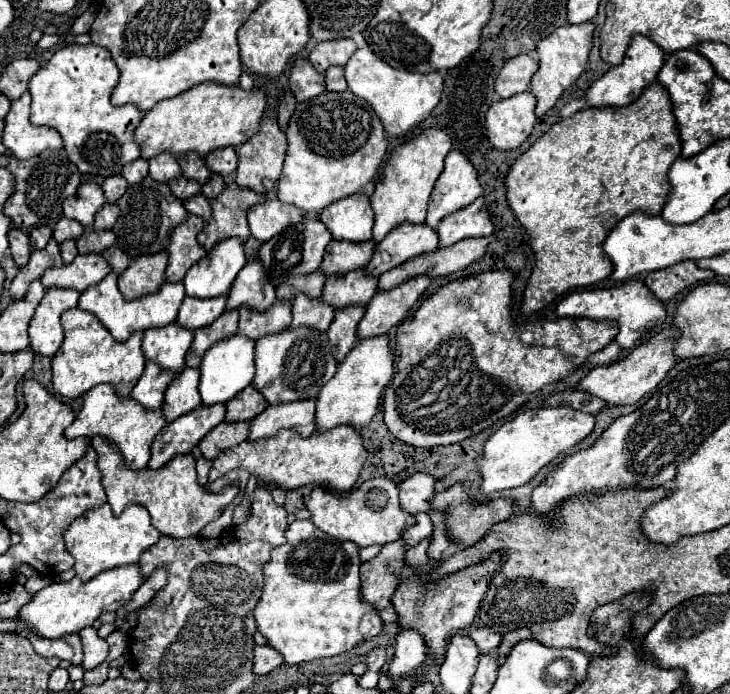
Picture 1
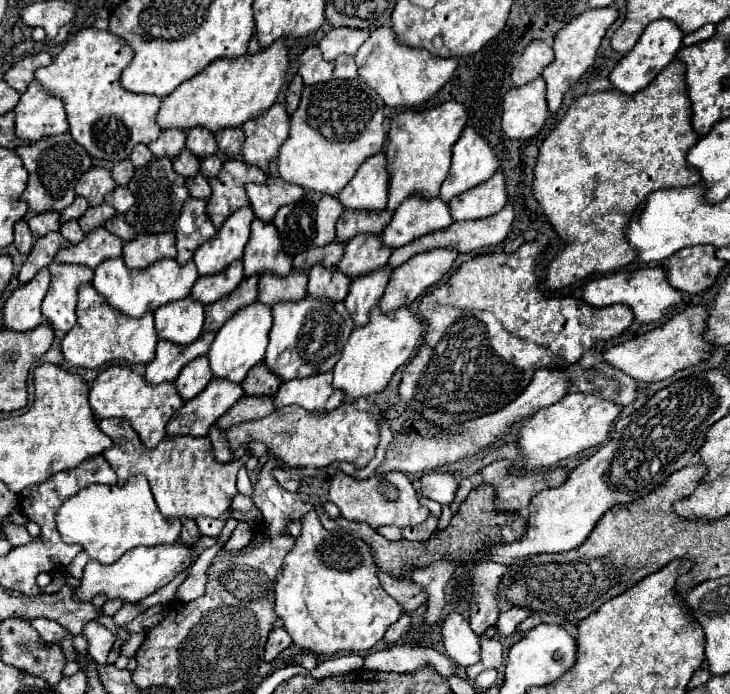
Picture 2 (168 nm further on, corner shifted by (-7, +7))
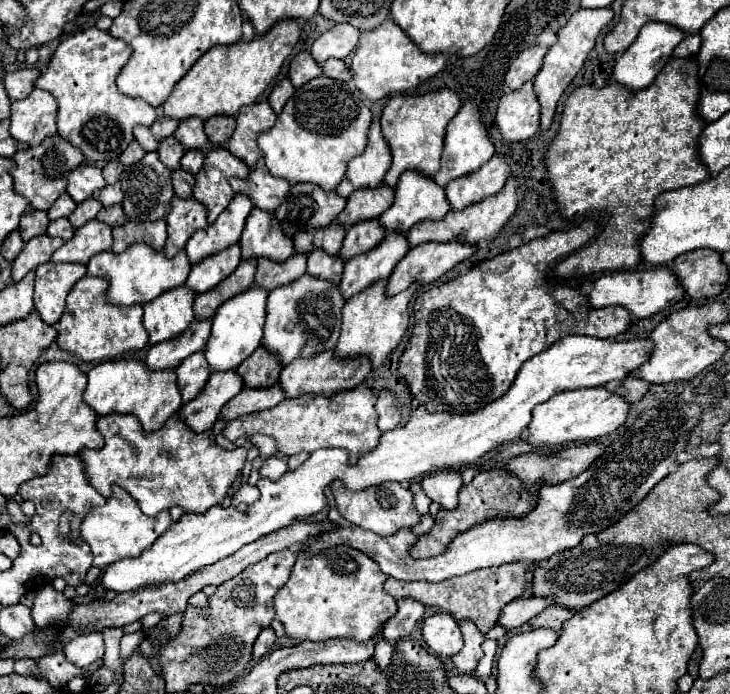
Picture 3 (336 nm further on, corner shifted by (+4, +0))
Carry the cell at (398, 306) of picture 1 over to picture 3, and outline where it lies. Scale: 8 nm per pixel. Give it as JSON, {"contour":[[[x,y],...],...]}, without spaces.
{"contour":[[[448,242],[448,244],[420,244],[416,248],[410,248],[410,252],[396,264],[394,272],[390,274],[388,282],[386,282],[386,294],[388,296],[396,296],[396,292],[404,292],[410,284],[430,284],[436,282],[440,276],[444,276],[452,266],[456,266],[458,262],[470,258],[474,254],[474,246],[468,244],[460,244],[460,242]]]}

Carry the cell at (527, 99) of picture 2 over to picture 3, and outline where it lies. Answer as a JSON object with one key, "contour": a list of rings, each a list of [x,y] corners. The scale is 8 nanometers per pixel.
{"contour":[[[526,82],[520,90],[504,94],[498,100],[496,126],[508,142],[524,142],[538,132],[540,104],[532,90],[532,82]]]}

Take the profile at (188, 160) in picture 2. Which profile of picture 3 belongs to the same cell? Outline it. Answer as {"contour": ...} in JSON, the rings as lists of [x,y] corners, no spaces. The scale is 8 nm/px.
{"contour":[[[166,138],[158,148],[158,156],[166,164],[166,168],[180,170],[180,160],[184,156],[184,148],[174,138]]]}

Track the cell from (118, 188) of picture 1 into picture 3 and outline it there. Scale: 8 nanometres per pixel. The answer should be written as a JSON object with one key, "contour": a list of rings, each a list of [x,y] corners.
{"contour":[[[114,160],[114,162],[108,162],[106,166],[104,166],[104,180],[106,180],[106,184],[114,184],[114,182],[118,182],[118,178],[120,178],[120,174],[124,172],[124,166],[118,162],[118,160]]]}

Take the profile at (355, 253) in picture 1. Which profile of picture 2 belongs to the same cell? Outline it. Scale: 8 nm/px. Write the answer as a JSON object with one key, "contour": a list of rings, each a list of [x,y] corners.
{"contour":[[[389,209],[383,211],[343,211],[337,221],[337,241],[347,243],[359,233],[381,233],[385,225],[391,221],[393,213]]]}

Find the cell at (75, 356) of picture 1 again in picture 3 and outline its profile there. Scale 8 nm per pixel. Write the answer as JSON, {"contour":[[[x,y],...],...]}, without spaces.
{"contour":[[[80,278],[68,298],[66,310],[58,320],[58,348],[78,356],[84,362],[112,360],[126,352],[138,352],[148,346],[148,332],[142,326],[142,306],[116,308],[106,300],[108,282],[104,278]]]}

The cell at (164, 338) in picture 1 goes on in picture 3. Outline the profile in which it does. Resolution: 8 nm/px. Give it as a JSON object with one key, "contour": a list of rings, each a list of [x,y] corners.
{"contour":[[[180,286],[172,292],[164,292],[164,296],[158,296],[152,304],[144,304],[144,328],[150,334],[150,346],[174,340],[186,332],[194,320],[194,298],[196,294],[192,290]]]}

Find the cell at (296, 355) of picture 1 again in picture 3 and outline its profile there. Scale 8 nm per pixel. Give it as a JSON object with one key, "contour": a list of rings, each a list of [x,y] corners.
{"contour":[[[308,274],[284,288],[276,288],[268,294],[262,346],[272,352],[282,366],[296,358],[312,358],[320,352],[334,350],[340,336],[342,306],[342,294],[338,286]]]}

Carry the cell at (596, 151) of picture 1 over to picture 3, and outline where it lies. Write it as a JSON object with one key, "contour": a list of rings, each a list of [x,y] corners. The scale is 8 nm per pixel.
{"contour":[[[676,58],[676,68],[674,60],[670,60],[660,70],[656,80],[638,92],[628,92],[620,84],[608,84],[604,88],[582,86],[566,98],[560,128],[544,156],[554,204],[566,220],[578,220],[590,212],[604,212],[608,214],[608,220],[592,242],[566,256],[554,268],[556,278],[574,278],[606,270],[634,268],[640,262],[636,240],[640,240],[642,232],[650,226],[656,196],[680,186],[694,186],[708,180],[708,170],[698,160],[698,136],[706,126],[696,114],[698,98],[700,86],[696,58]]]}

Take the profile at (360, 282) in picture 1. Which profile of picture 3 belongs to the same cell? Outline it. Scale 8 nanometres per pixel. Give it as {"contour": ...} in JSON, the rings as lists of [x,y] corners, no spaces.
{"contour":[[[368,220],[364,224],[356,224],[346,232],[342,250],[340,250],[340,258],[344,262],[348,262],[350,258],[370,252],[374,250],[382,240],[384,240],[386,232],[384,228],[380,228],[378,220]]]}

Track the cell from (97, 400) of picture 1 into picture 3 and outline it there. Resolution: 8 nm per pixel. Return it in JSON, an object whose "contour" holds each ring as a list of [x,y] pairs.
{"contour":[[[132,356],[116,362],[102,362],[88,372],[88,384],[84,390],[84,402],[98,414],[132,414],[142,422],[144,432],[160,430],[166,420],[182,406],[182,398],[176,384],[174,370],[150,372]]]}

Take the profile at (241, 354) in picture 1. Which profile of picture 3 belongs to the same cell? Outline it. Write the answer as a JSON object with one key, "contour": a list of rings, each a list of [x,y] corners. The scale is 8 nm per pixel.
{"contour":[[[252,286],[250,290],[242,292],[240,296],[226,300],[224,306],[218,308],[216,316],[212,318],[212,334],[204,348],[206,362],[210,364],[212,372],[230,372],[236,370],[252,352],[260,346],[264,316],[266,316],[266,296],[262,288]]]}

